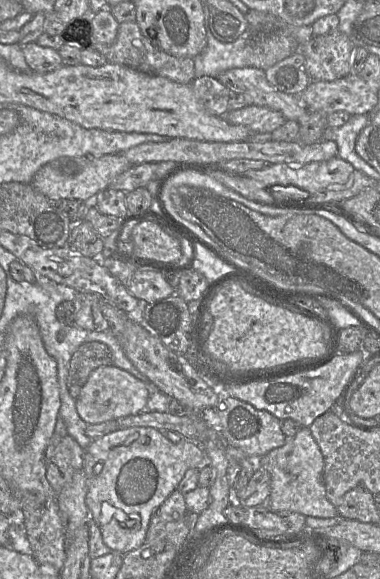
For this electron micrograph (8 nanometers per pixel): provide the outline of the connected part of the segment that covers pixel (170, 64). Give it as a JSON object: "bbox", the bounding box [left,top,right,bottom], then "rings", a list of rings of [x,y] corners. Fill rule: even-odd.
{"bbox":[101,21,196,84],"rings":[[[136,21],[120,23],[116,39],[110,46],[102,48],[101,53],[107,63],[125,65],[143,73],[168,78],[176,83],[191,84],[196,78],[193,58],[177,58],[162,51],[142,34]]]}

